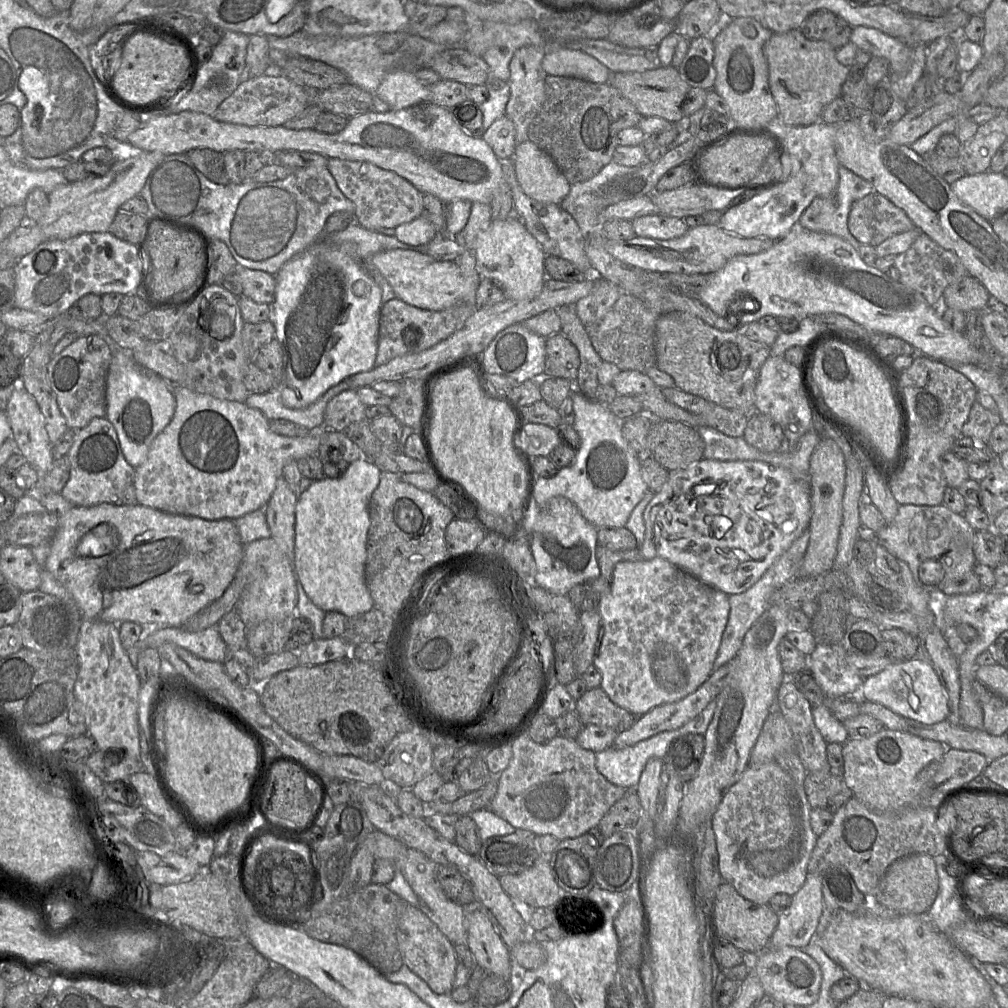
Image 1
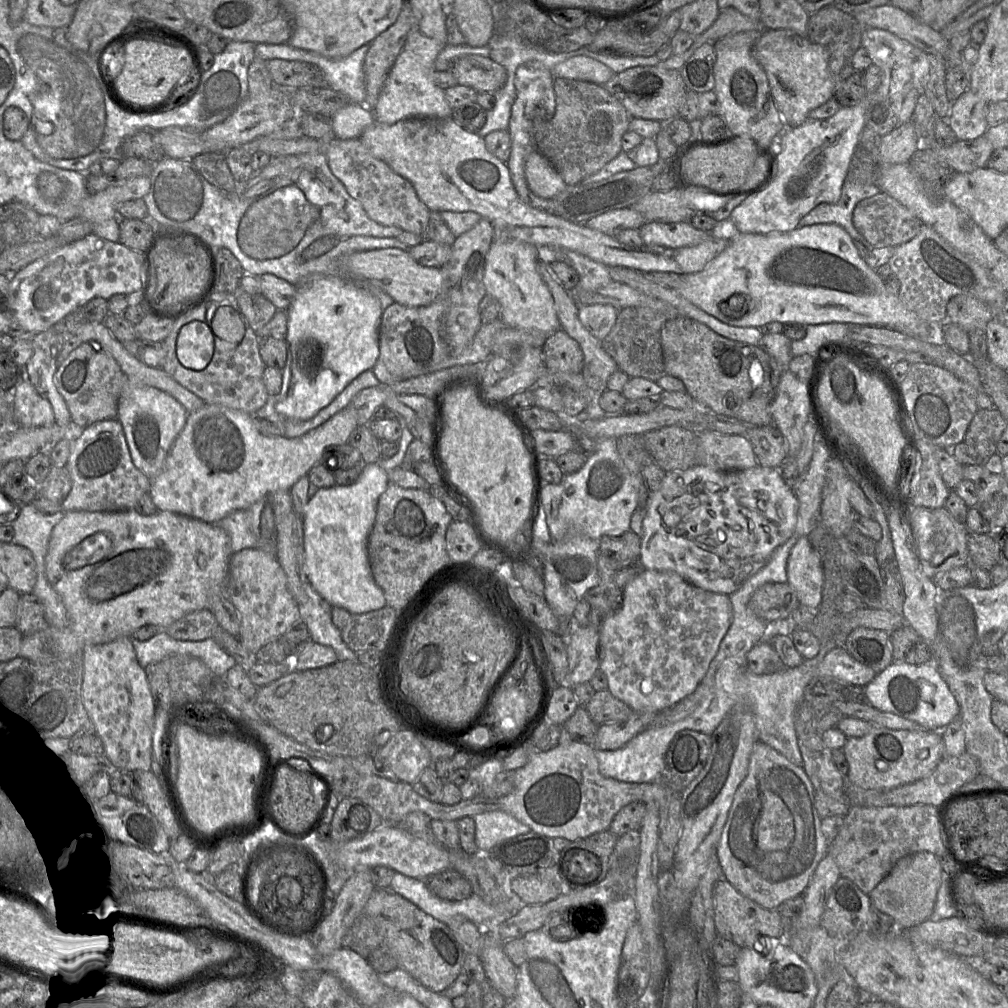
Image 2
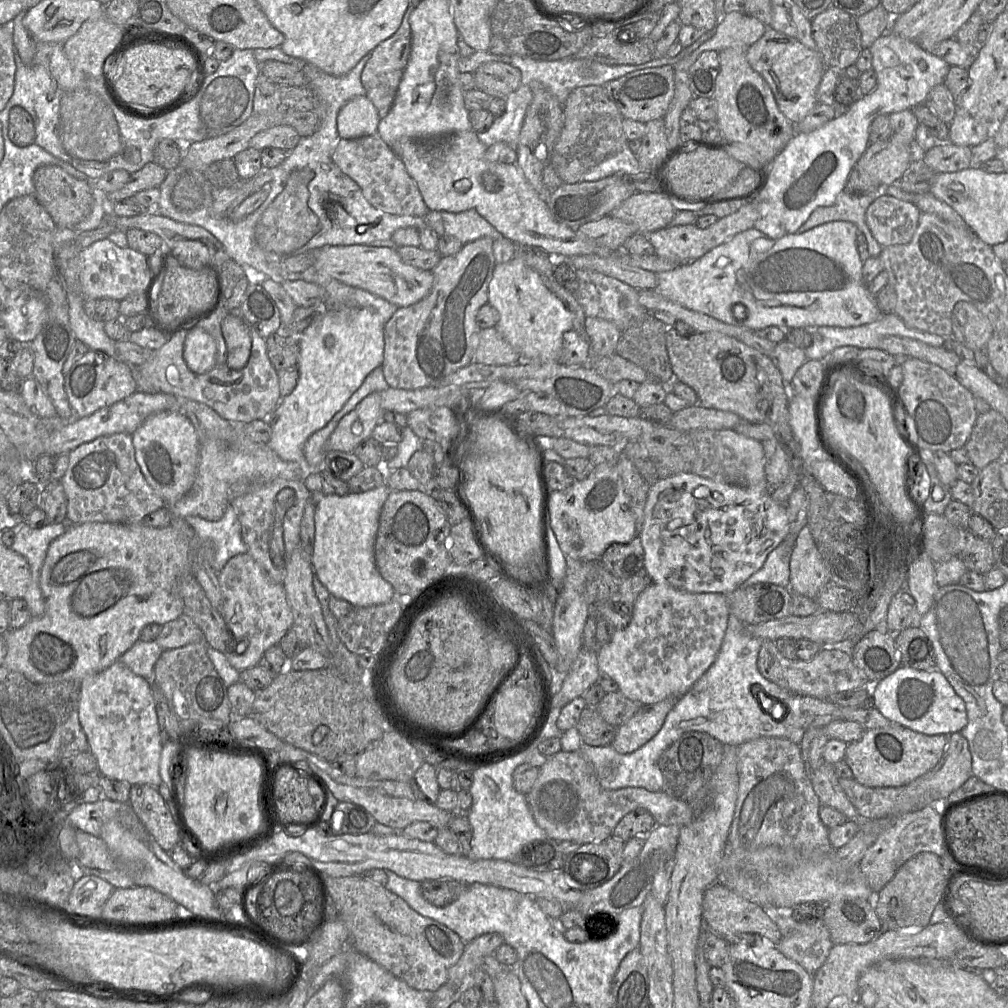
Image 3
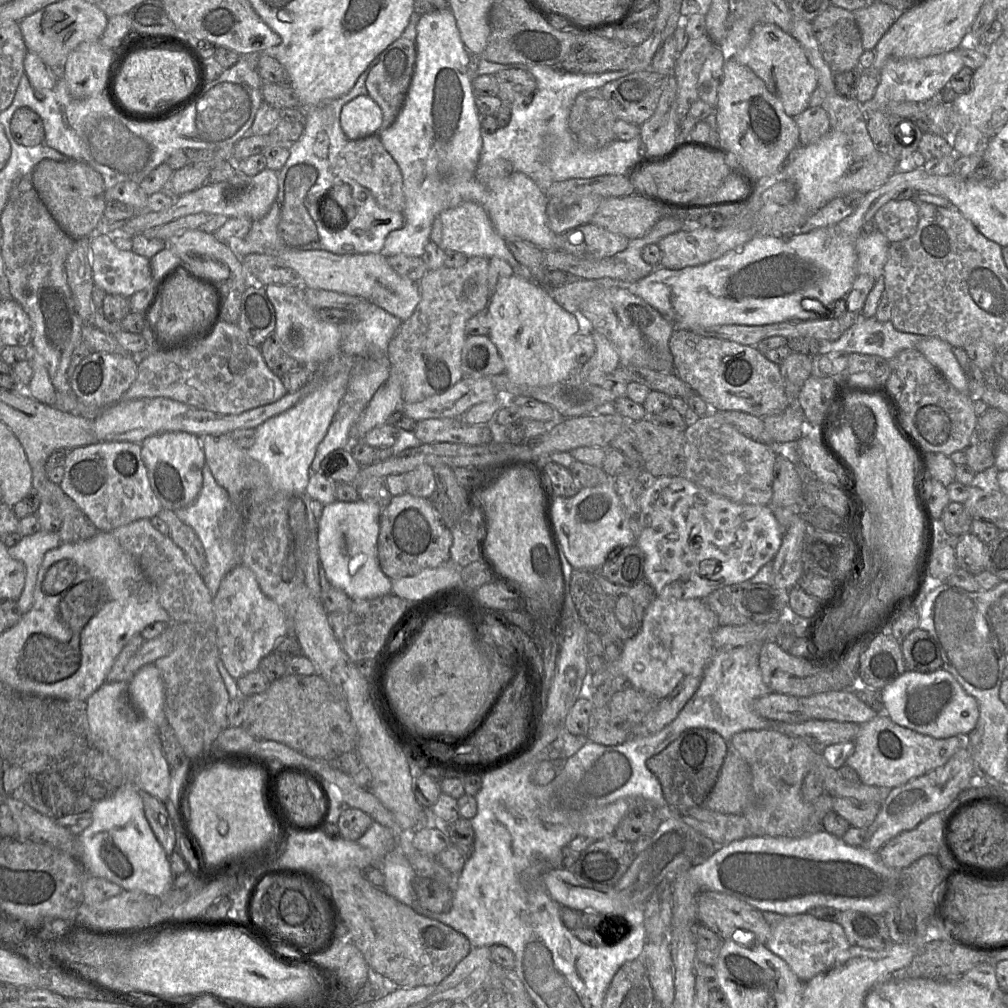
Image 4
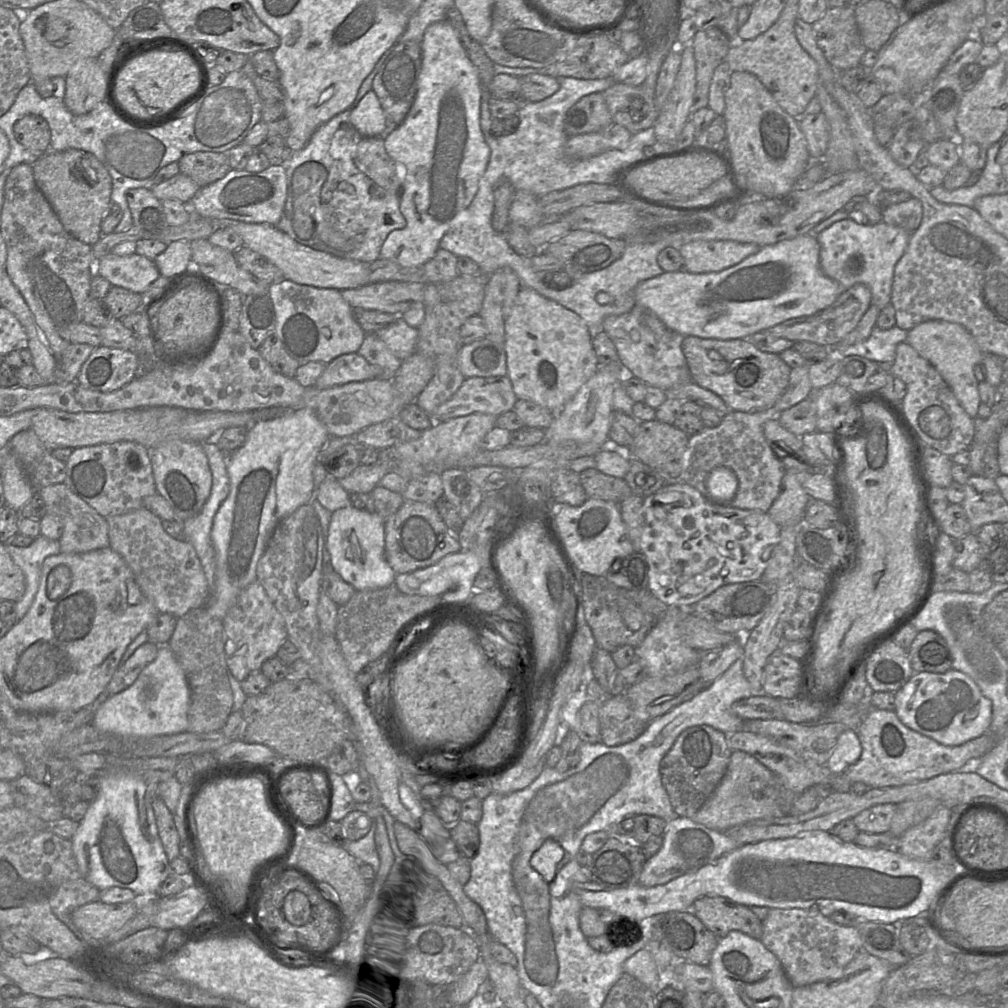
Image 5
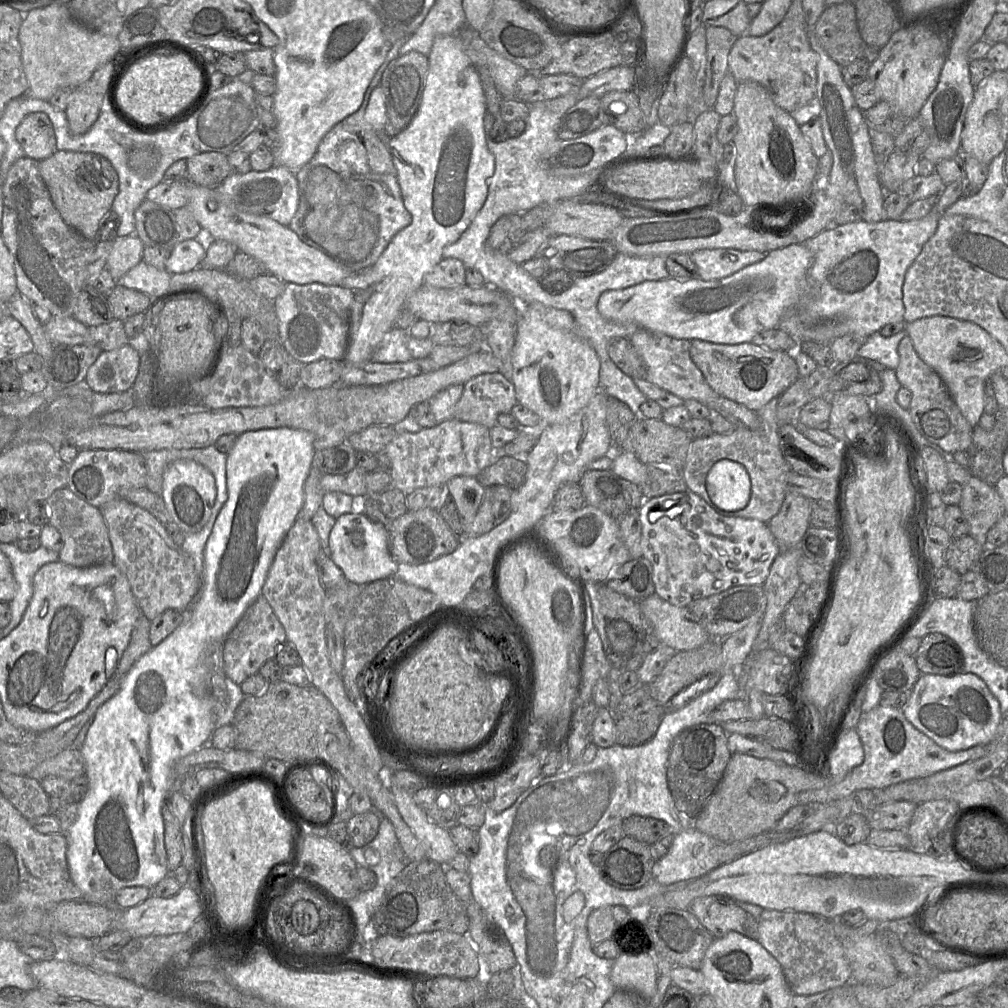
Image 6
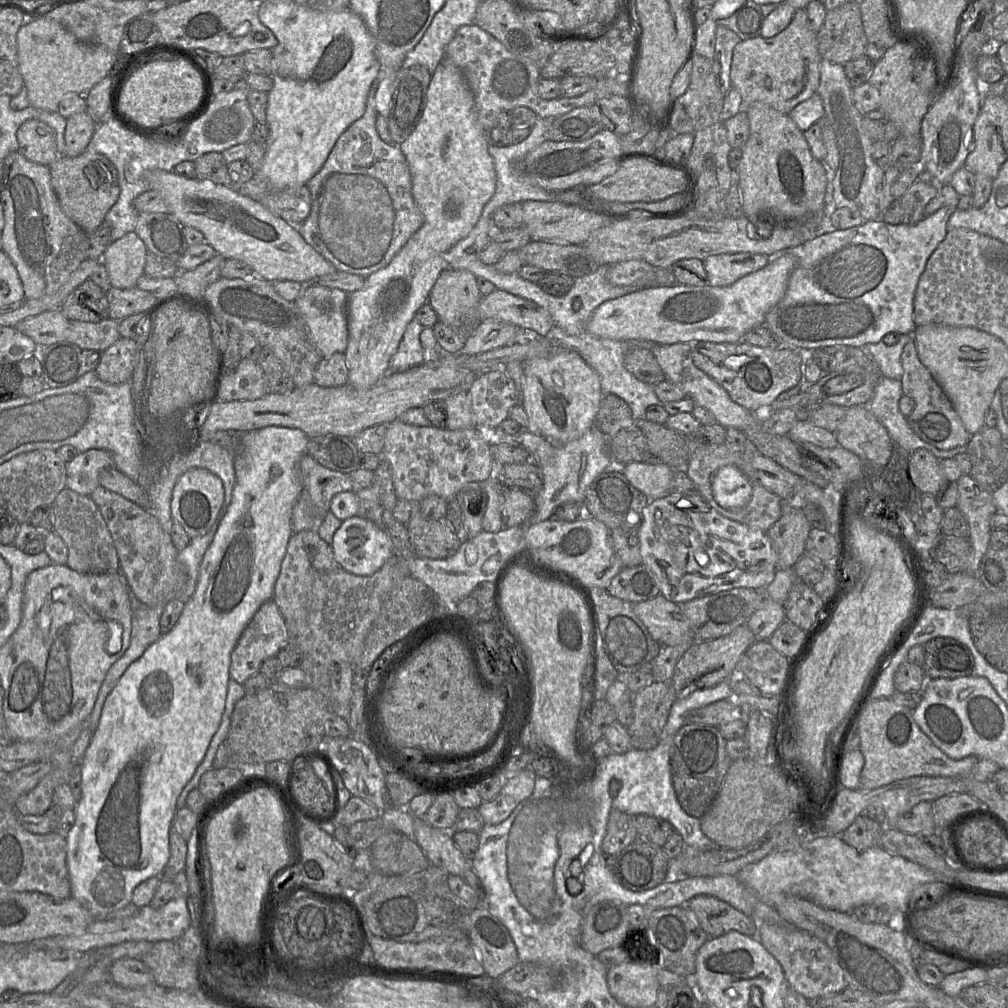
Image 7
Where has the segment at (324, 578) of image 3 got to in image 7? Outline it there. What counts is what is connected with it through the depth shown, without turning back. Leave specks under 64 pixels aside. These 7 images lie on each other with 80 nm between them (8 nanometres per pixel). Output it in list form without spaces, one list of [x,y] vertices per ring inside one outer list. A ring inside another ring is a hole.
[[[359,515],[342,521],[333,537],[332,549],[336,561],[348,572],[369,576],[376,573],[392,554],[392,538],[385,528]]]

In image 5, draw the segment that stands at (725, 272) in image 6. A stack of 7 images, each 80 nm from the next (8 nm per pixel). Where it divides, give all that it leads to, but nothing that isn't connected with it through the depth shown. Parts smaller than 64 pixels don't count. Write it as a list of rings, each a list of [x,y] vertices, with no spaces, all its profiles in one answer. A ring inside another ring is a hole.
[[[697,240],[682,244],[677,249],[684,259],[682,271],[708,273],[732,267],[757,253],[760,247],[731,240]]]

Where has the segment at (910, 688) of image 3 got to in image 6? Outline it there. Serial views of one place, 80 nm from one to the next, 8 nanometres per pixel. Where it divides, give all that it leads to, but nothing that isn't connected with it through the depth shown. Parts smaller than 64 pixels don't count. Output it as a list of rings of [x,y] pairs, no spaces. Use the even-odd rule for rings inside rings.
[[[972,673],[952,676],[921,674],[902,710],[916,729],[953,752],[990,742],[1003,718],[998,700],[985,682]]]

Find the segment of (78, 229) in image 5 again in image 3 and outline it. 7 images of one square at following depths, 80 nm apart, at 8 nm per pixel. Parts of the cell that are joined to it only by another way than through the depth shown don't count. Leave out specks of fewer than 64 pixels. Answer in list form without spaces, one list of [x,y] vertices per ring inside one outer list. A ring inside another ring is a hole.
[[[42,165],[33,174],[36,198],[47,210],[58,227],[73,228],[91,212],[94,196],[92,184],[84,179],[77,179],[55,165]]]

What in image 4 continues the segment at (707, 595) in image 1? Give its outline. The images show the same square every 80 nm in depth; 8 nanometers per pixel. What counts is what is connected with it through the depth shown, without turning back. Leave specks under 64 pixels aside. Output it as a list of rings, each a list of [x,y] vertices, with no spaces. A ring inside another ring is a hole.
[[[655,599],[647,607],[641,628],[632,638],[623,642],[623,650],[619,658],[607,662],[607,672],[610,675],[624,675],[632,687],[662,700],[668,696],[677,685],[688,676],[700,676],[715,653],[713,634],[719,627],[717,615],[710,609],[704,599]]]

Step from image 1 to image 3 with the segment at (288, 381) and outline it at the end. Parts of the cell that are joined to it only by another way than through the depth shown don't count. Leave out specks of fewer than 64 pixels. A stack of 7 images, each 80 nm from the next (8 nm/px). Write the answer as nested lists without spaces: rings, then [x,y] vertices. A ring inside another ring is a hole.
[[[366,308],[341,311],[322,311],[309,322],[299,338],[299,355],[296,368],[299,379],[294,390],[284,396],[281,403],[265,420],[271,426],[267,445],[283,460],[302,463],[304,446],[318,430],[324,428],[343,407],[365,378],[384,360],[384,324],[374,312]]]

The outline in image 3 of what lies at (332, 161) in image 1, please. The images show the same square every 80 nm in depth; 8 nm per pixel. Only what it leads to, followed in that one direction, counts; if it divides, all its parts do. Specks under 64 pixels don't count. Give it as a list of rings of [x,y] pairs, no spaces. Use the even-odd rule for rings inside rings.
[[[378,134],[355,139],[341,138],[332,154],[332,161],[358,184],[364,197],[373,207],[391,215],[424,219],[424,225],[416,228],[419,231],[420,247],[425,250],[437,250],[438,236],[425,223],[429,209],[399,156]]]

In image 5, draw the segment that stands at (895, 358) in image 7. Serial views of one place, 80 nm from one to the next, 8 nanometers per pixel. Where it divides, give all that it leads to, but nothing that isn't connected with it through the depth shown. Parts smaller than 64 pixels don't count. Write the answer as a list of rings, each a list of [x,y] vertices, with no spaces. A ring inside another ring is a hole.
[[[877,325],[865,341],[849,346],[840,344],[829,347],[830,351],[841,353],[843,356],[857,355],[878,363],[893,364],[896,358],[896,348],[899,343],[906,342],[906,330],[894,326],[889,330],[882,330]]]

